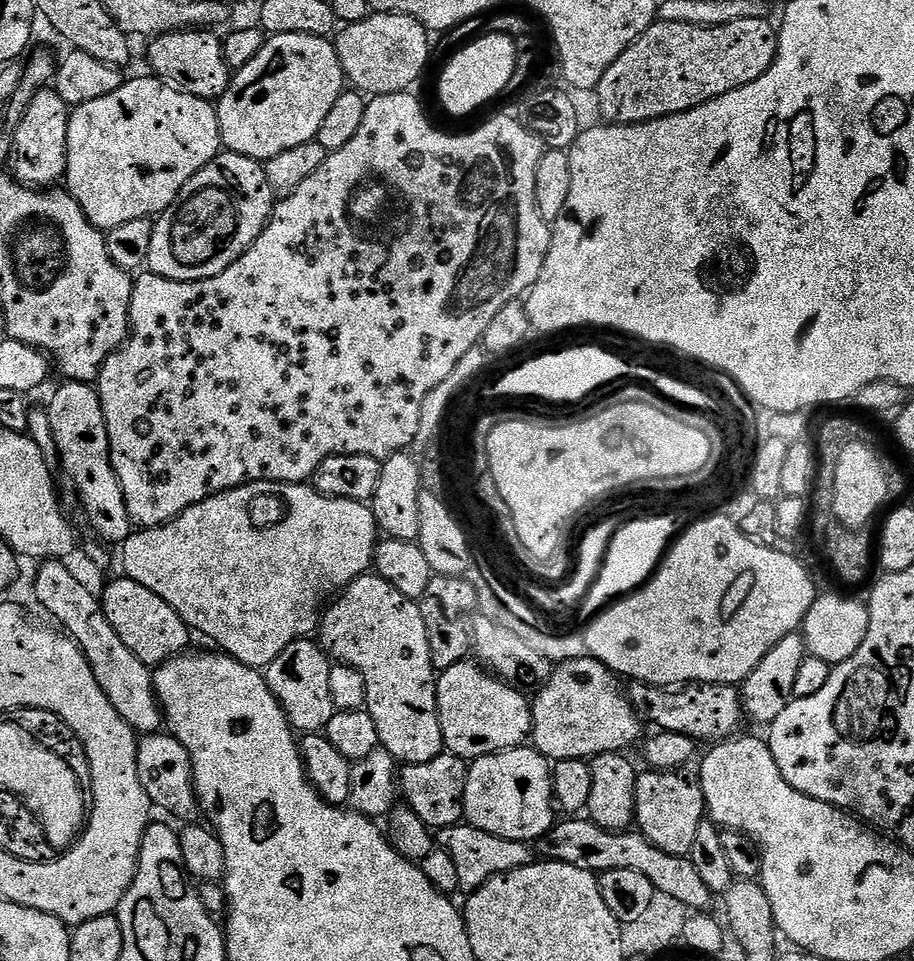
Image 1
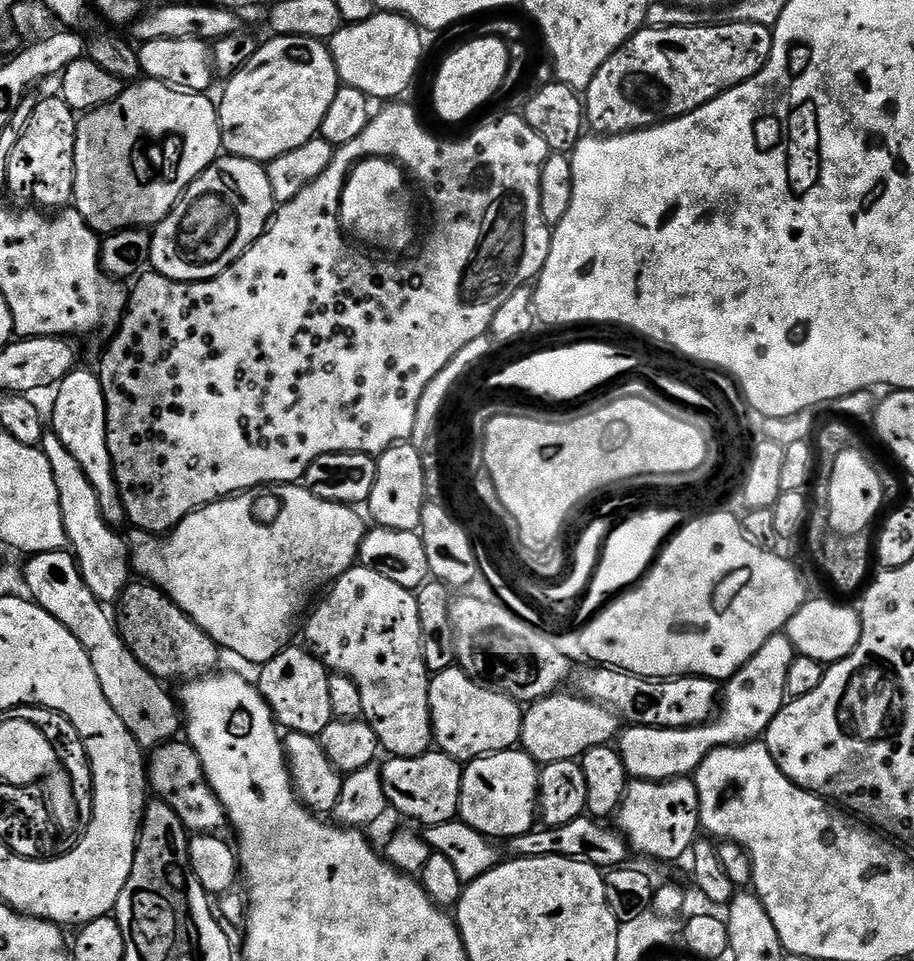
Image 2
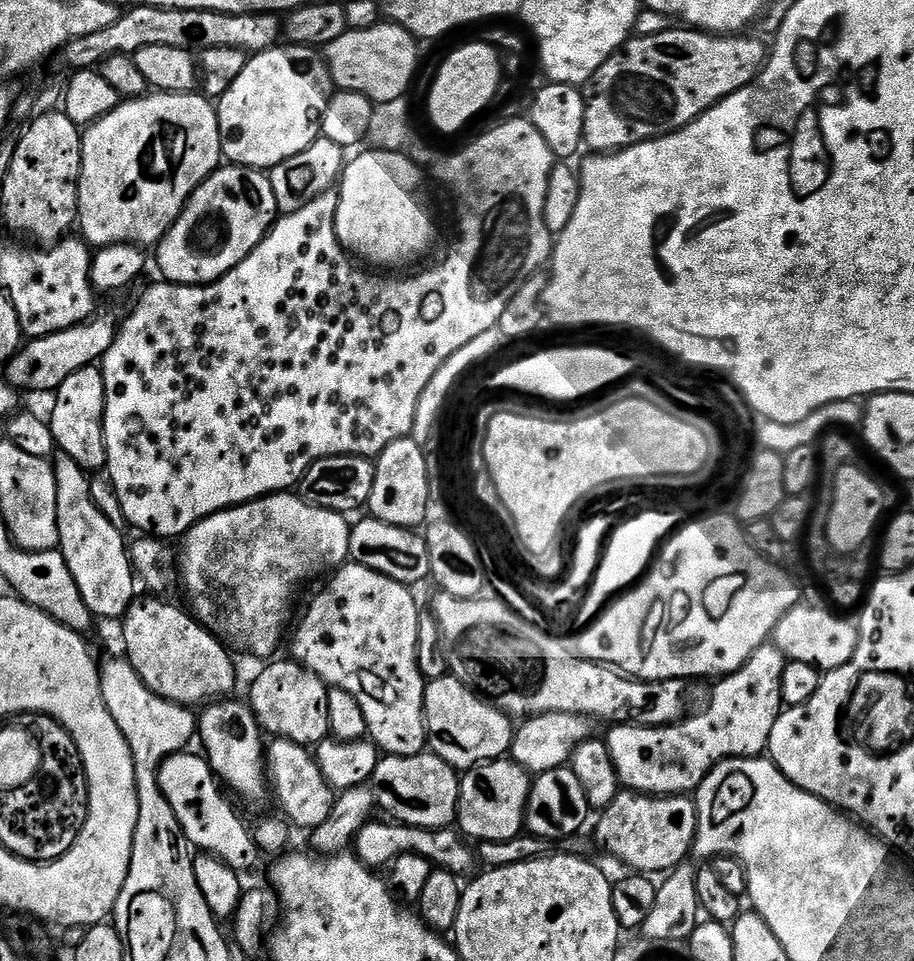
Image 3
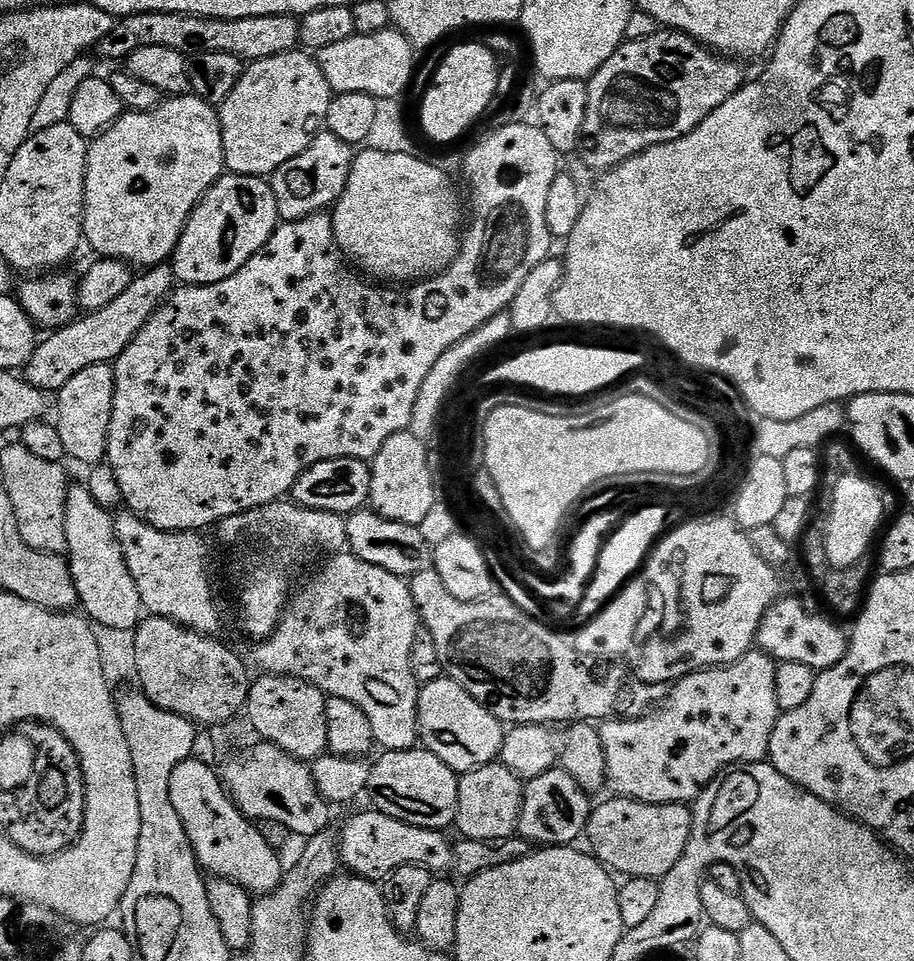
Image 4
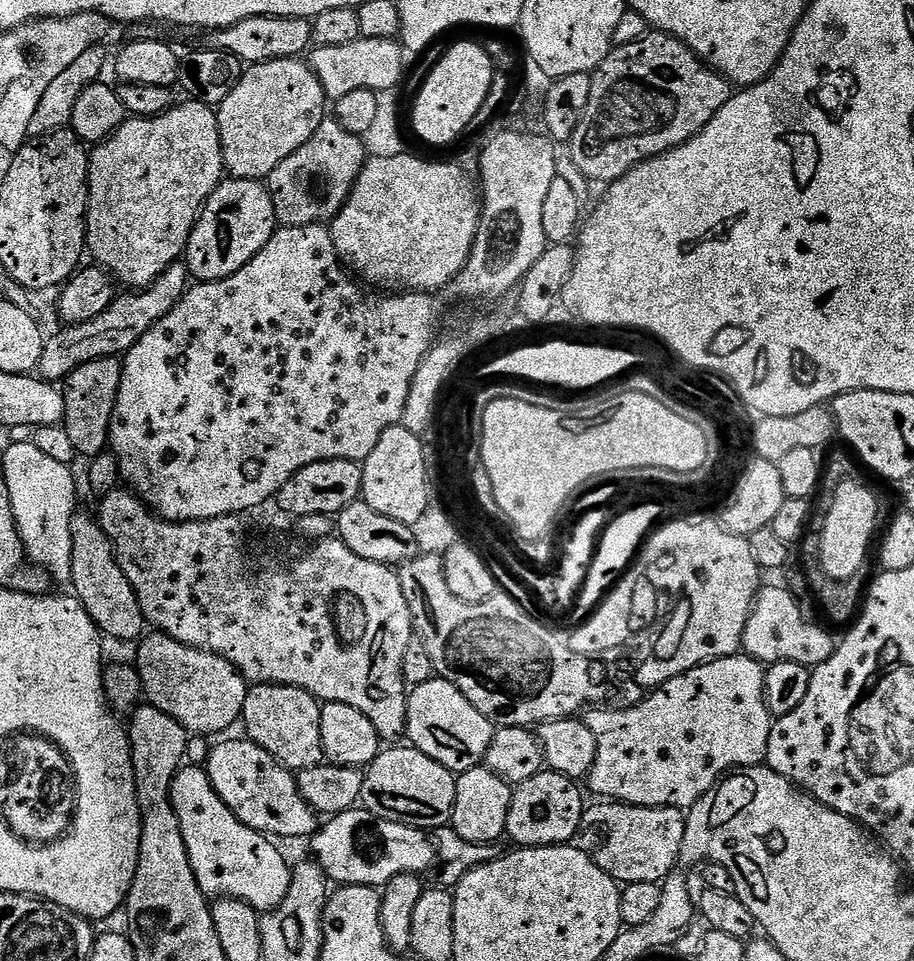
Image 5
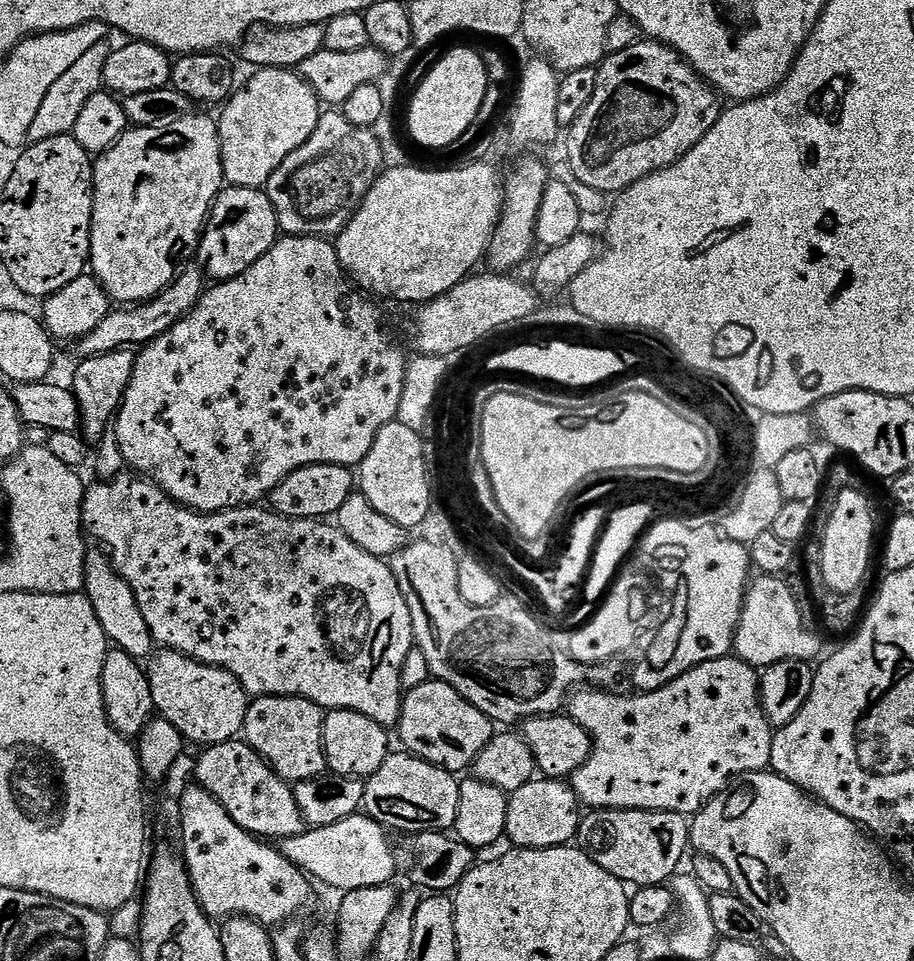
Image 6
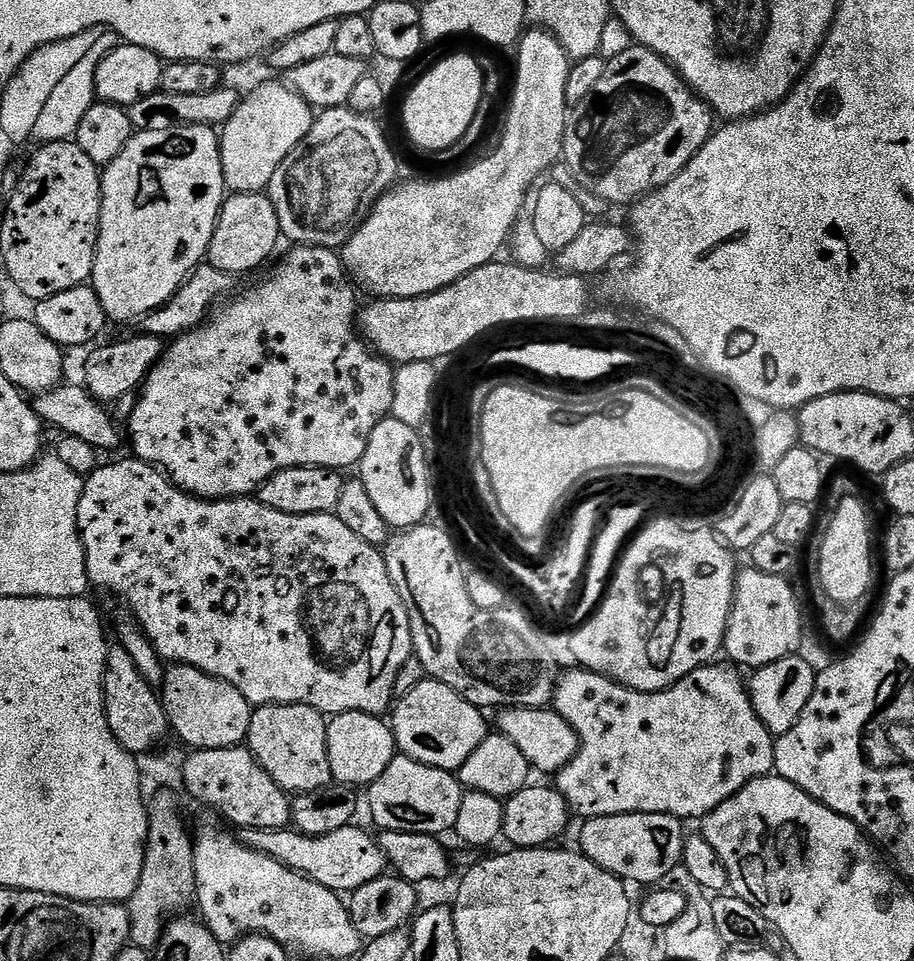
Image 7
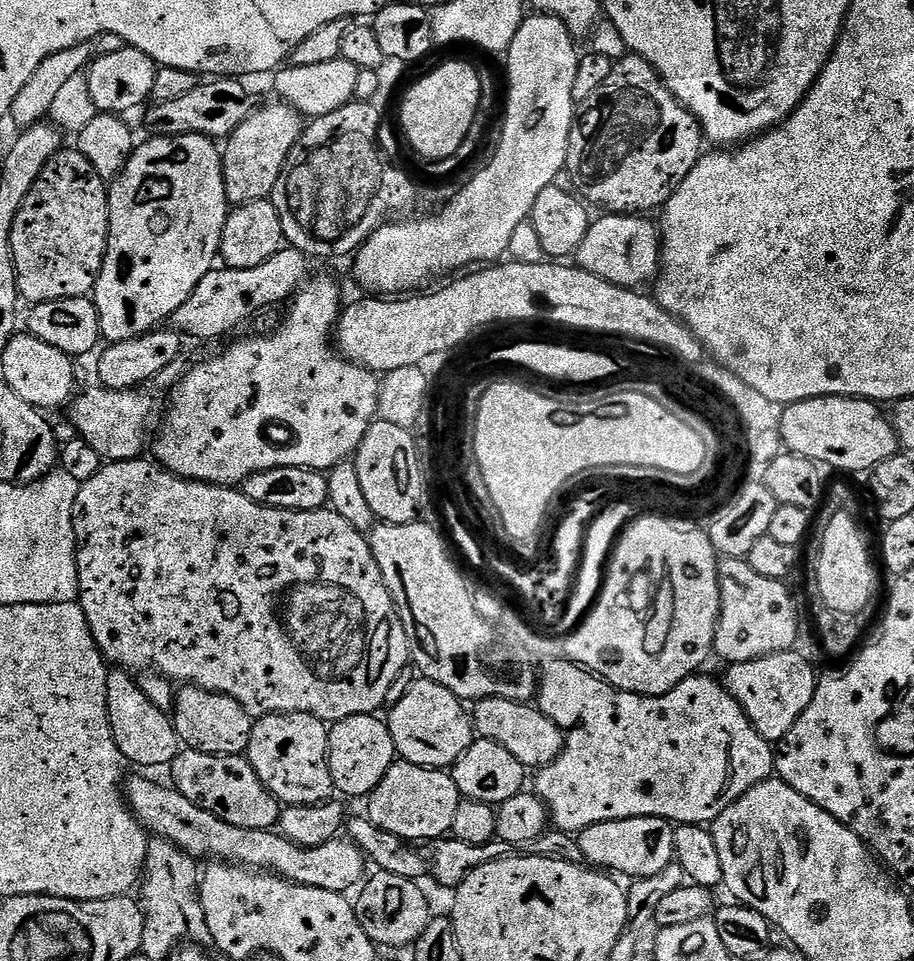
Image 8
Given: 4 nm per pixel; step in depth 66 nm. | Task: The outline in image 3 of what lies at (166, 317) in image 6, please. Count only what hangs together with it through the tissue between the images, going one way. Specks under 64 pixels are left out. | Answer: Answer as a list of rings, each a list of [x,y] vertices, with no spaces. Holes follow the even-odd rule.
[[[93,315],[91,320],[85,320],[73,328],[29,339],[20,351],[7,361],[6,379],[12,383],[13,388],[24,394],[27,392],[52,394],[62,386],[62,382],[66,382],[66,378],[70,378],[70,374],[103,361],[106,350],[110,350],[116,337],[118,320],[112,316],[100,315]]]

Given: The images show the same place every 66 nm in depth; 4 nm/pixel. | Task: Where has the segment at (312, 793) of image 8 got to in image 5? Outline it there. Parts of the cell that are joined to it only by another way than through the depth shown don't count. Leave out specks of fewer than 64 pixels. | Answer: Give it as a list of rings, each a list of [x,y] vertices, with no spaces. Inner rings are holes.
[[[252,684],[246,694],[246,706],[242,717],[242,728],[246,731],[247,739],[254,741],[262,750],[266,750],[279,764],[291,768],[293,773],[305,772],[308,768],[317,768],[325,763],[322,750],[322,718],[320,710],[322,704],[315,696],[306,690],[286,686],[285,684]]]

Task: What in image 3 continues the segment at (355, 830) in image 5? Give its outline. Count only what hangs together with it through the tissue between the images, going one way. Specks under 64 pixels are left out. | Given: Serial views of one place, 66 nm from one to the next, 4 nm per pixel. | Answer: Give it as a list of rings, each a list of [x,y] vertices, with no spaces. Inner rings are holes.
[[[377,822],[368,823],[364,829],[358,833],[354,841],[354,855],[360,859],[363,864],[368,865],[373,870],[380,870],[380,867],[391,865],[392,861],[397,860],[402,854],[413,852],[422,858],[426,858],[437,869],[453,872],[457,878],[464,878],[464,875],[472,868],[472,860],[474,864],[474,852],[470,847],[469,841],[465,839],[459,831],[453,830],[451,827],[446,828],[412,828],[409,824],[399,822],[387,822],[388,824],[376,824]]]

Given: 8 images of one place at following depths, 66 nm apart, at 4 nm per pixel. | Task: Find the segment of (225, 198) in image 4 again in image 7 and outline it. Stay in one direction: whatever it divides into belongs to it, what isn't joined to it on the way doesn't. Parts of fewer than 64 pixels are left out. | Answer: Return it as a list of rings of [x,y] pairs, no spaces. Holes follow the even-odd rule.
[[[237,192],[229,195],[218,214],[214,238],[210,238],[207,263],[229,274],[252,272],[272,256],[276,243],[282,240],[278,214],[264,192]]]

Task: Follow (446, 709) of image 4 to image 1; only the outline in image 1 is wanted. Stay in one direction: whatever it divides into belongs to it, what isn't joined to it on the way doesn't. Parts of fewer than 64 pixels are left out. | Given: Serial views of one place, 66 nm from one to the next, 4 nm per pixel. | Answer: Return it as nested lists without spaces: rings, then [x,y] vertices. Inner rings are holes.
[[[461,662],[443,669],[436,682],[438,714],[442,726],[444,747],[451,755],[461,756],[466,762],[477,760],[479,756],[489,756],[504,752],[508,748],[521,747],[532,735],[532,706],[529,697],[517,690],[511,683],[489,674],[479,663]]]

